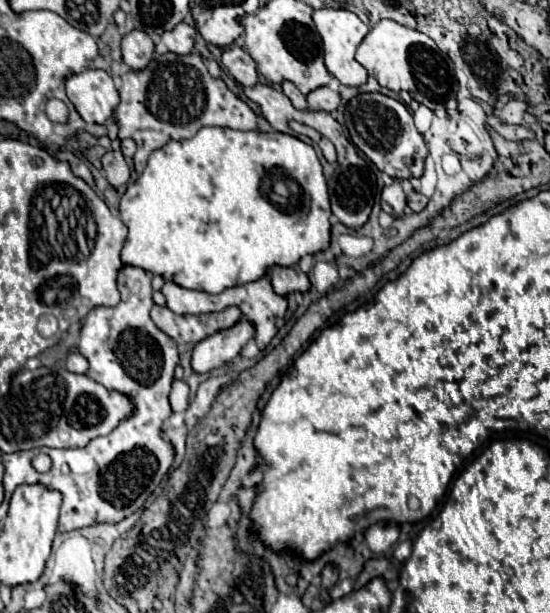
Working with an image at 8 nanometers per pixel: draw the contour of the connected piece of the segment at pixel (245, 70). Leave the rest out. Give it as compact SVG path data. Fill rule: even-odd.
M229 47L223 51L221 63L229 71L229 75L241 83L243 87L255 87L257 83L257 63L251 55L241 47Z

